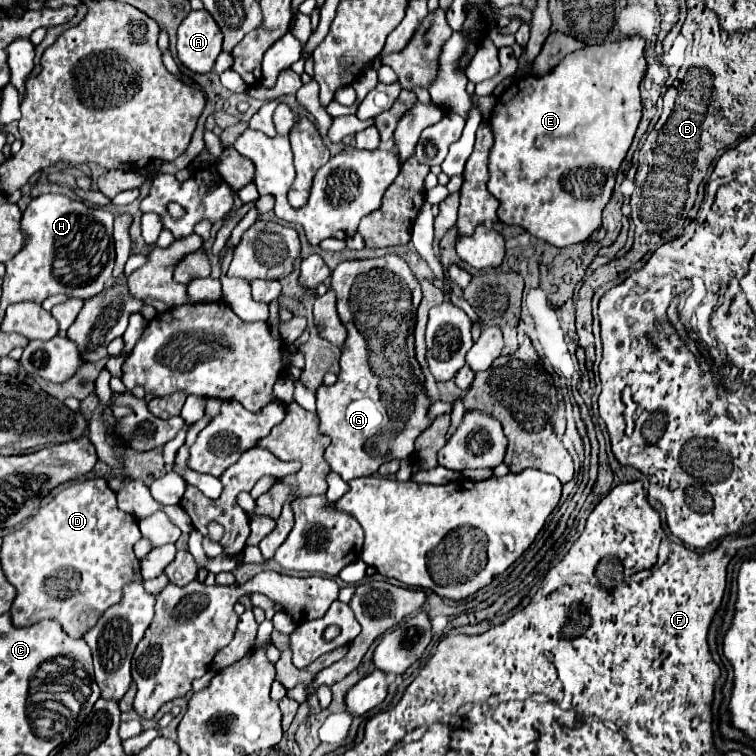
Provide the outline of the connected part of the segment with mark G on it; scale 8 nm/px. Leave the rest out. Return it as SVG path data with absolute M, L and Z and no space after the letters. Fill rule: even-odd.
M384 256L384 258L374 258L374 260L350 260L350 262L342 262L334 272L332 272L332 290L336 292L336 308L338 308L338 318L340 322L346 326L346 342L342 346L342 354L340 354L340 372L336 378L336 384L332 386L320 386L316 390L316 412L320 418L320 432L332 438L332 444L328 446L324 457L328 460L328 464L332 472L339 474L345 482L350 482L354 478L360 476L370 476L378 470L380 464L390 462L394 458L404 460L414 452L414 440L432 424L432 420L428 418L428 410L432 406L432 400L426 394L424 388L424 396L422 396L422 368L416 360L416 350L414 350L414 322L416 322L416 310L418 304L422 300L422 288L418 278L412 274L412 270L408 268L408 264L398 258L398 256Z

